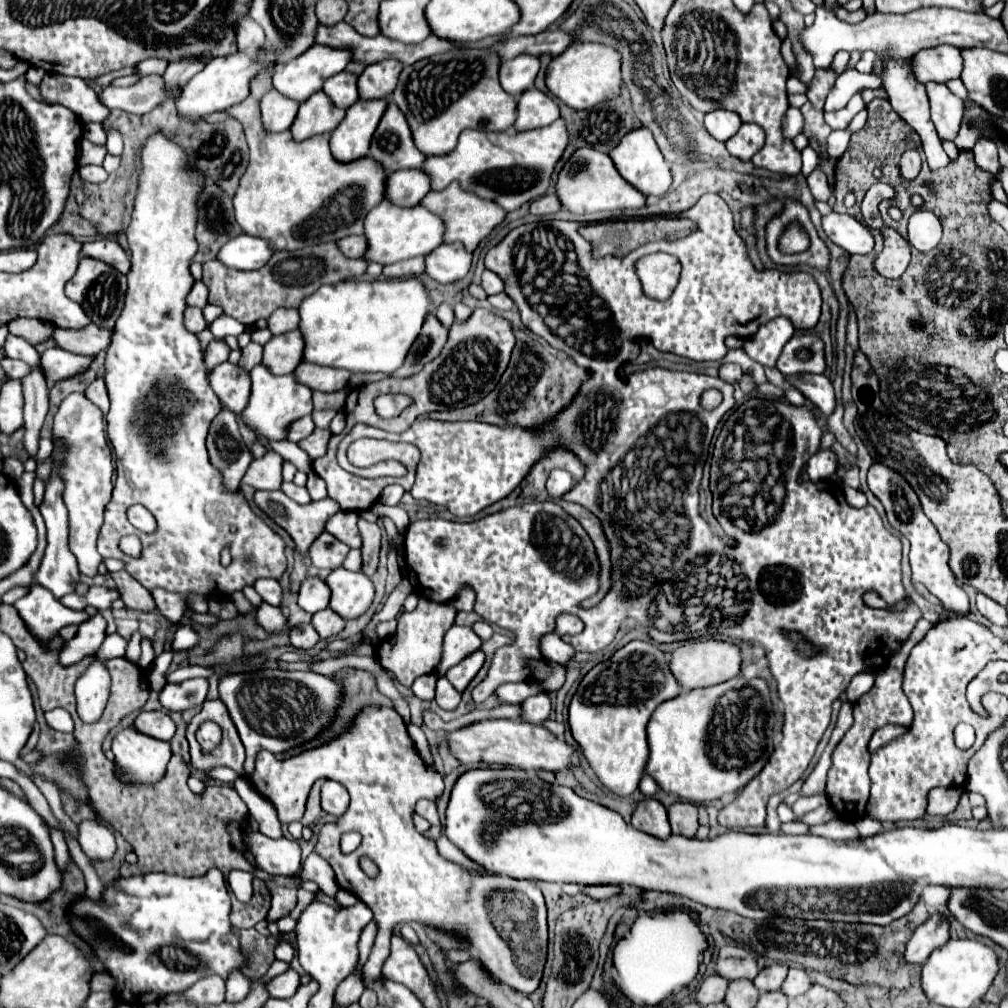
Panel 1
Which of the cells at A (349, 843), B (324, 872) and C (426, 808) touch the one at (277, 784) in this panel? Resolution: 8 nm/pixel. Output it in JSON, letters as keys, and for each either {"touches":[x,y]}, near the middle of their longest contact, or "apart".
{"A":{"touches":[358,846]},"B":{"touches":[330,867]},"C":{"touches":[422,798]}}

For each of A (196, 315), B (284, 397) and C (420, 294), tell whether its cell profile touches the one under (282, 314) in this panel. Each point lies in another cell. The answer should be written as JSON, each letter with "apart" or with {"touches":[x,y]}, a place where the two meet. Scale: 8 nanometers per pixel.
{"A":"apart","B":"apart","C":{"touches":[299,316]}}

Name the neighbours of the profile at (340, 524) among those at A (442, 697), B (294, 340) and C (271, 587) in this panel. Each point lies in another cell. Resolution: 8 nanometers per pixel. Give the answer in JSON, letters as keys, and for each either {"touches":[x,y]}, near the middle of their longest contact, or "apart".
{"A":"apart","B":"apart","C":"apart"}

